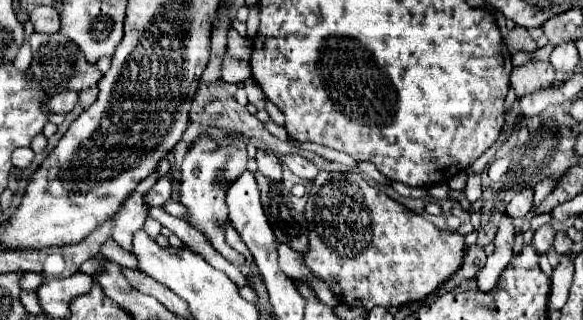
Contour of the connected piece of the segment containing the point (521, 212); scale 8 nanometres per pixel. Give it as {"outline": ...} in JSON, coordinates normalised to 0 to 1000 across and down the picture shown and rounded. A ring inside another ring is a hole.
{"outline":[[[895,591],[892,603],[885,603],[885,616],[868,647],[868,672],[878,684],[902,678],[913,659],[913,609],[916,609],[913,591]]]}

